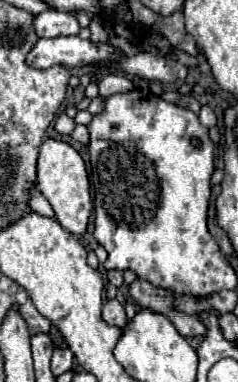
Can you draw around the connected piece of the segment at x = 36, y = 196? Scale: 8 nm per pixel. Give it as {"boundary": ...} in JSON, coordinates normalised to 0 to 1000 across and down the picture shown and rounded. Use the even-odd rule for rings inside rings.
{"boundary":[[[126,492],[126,545],[151,550],[160,560],[176,560],[176,565],[210,565],[210,571],[227,571],[227,550],[218,550],[218,539],[202,534],[202,524],[193,524],[151,492]]]}

